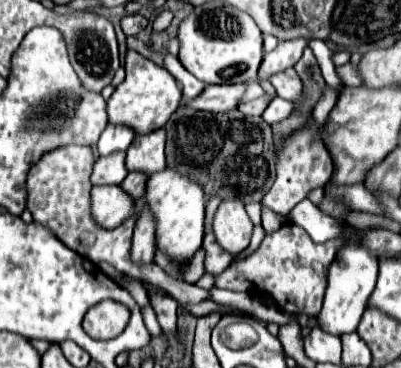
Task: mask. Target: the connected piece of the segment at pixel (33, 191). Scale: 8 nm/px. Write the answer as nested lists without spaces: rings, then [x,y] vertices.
[[[68,145],[68,147],[60,147],[56,151],[46,153],[28,173],[28,205],[26,207],[32,211],[34,221],[50,227],[64,245],[68,245],[72,251],[80,253],[82,257],[92,259],[92,263],[108,261],[118,271],[122,271],[126,275],[132,275],[140,281],[150,281],[154,285],[160,285],[180,305],[208,301],[210,291],[206,291],[198,285],[190,285],[190,283],[186,283],[178,277],[168,275],[156,263],[148,265],[148,269],[136,269],[136,265],[132,265],[132,261],[128,259],[132,229],[134,229],[134,223],[140,219],[140,213],[144,209],[144,197],[136,199],[133,214],[122,225],[118,225],[116,229],[106,229],[104,231],[92,221],[92,215],[88,213],[88,209],[90,209],[90,187],[92,187],[90,185],[92,165],[94,165],[94,153],[92,153],[90,147]]]

